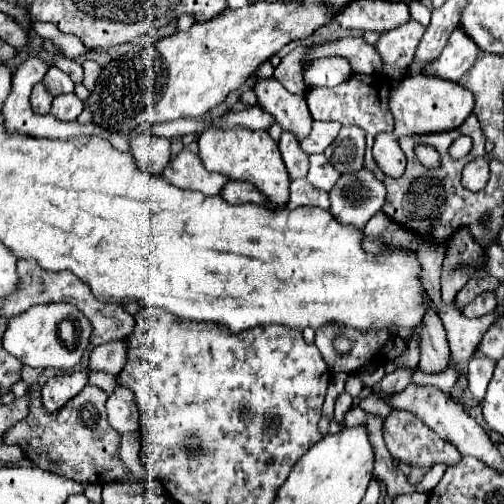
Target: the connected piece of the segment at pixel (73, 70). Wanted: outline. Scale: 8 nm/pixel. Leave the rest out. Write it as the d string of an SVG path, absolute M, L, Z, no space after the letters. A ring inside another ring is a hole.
M59 55L59 57L55 57L55 65L57 65L61 71L65 71L71 79L75 79L75 83L83 83L83 67L81 67L77 61L65 59L63 55Z

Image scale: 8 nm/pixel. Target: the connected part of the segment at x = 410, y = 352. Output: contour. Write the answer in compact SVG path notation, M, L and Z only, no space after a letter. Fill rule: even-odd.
M417 335L413 336L407 349L394 361L390 361L385 366L386 374L390 374L397 368L413 369L418 367L419 363L419 345Z

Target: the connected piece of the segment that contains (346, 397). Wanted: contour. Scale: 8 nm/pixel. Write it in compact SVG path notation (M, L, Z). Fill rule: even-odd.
M341 393L339 399L337 399L337 403L335 403L335 421L339 423L341 429L345 429L343 417L345 417L345 413L351 409L351 405L353 405L353 397L351 397L349 393Z

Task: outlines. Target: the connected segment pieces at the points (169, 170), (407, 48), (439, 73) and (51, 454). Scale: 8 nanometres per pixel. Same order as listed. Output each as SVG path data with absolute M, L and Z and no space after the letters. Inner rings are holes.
M183 149L165 169L163 179L167 179L171 185L179 189L199 191L203 195L217 195L221 187L229 181L227 177L221 177L219 173L209 173L203 169L201 159L197 153Z
M409 21L391 33L385 33L375 43L375 51L381 55L383 61L383 75L393 79L393 85L399 85L401 79L407 75L407 67L415 55L415 49L425 33L425 27L417 21Z
M455 29L441 55L425 69L425 73L447 81L459 81L459 77L473 67L477 53L479 47L461 29Z
M38 384L31 386L29 413L23 421L5 431L3 443L19 445L25 459L35 463L39 469L63 475L79 483L105 485L113 481L127 481L131 471L119 457L121 435L107 423L107 393L95 385L87 385L63 409L57 413L47 413L42 406L40 392Z

